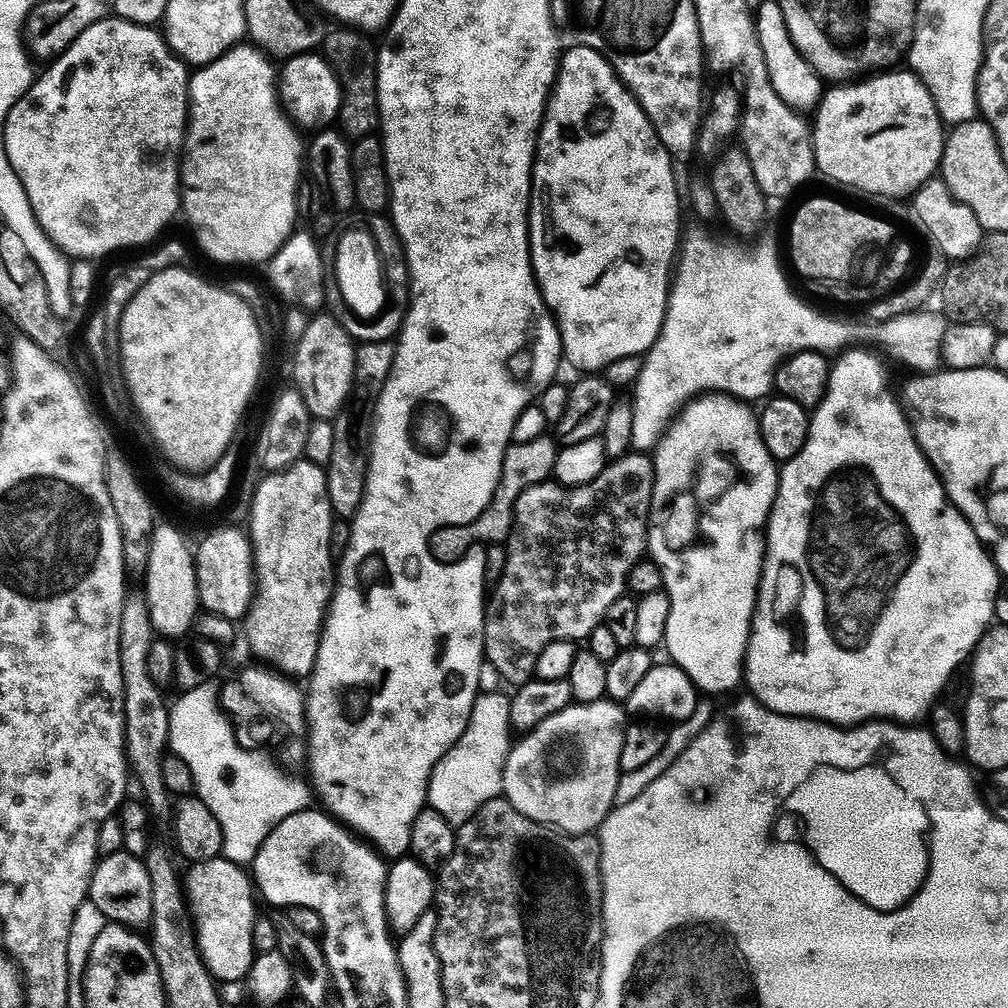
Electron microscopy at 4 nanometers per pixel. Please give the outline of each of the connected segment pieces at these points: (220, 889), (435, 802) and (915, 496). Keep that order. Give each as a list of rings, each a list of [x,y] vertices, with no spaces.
[[[221,854],[209,860],[197,860],[192,868],[182,876],[182,887],[186,897],[190,920],[194,925],[196,946],[200,949],[200,957],[204,965],[208,967],[208,973],[217,981],[240,980],[243,981],[252,968],[254,949],[251,942],[252,927],[255,926],[258,913],[252,905],[252,892],[254,896],[254,884],[249,873],[244,872],[232,860],[227,860],[227,855]]]
[[[481,691],[472,707],[466,730],[458,738],[458,742],[454,742],[452,749],[442,754],[442,758],[434,766],[428,779],[427,803],[453,826],[465,824],[481,806],[501,795],[504,786],[504,759],[508,757],[510,747],[508,728],[512,724],[512,713],[512,700],[509,697],[504,697],[500,692]]]
[[[852,348],[852,349],[850,349],[850,350],[849,350],[849,352],[844,352],[844,353],[842,353],[842,354],[841,354],[841,356],[840,356],[840,357],[838,357],[838,358],[837,358],[837,360],[834,360],[834,363],[833,363],[833,364],[832,364],[832,365],[831,365],[831,368],[830,368],[830,371],[829,371],[829,374],[828,374],[828,389],[827,389],[827,390],[825,390],[825,392],[824,392],[824,396],[823,396],[823,398],[821,398],[821,400],[820,400],[820,402],[819,402],[819,404],[817,404],[817,405],[816,405],[816,407],[815,407],[815,408],[813,408],[813,409],[811,409],[811,412],[810,412],[810,419],[809,419],[809,421],[808,421],[808,437],[807,437],[807,438],[806,438],[806,442],[805,442],[805,443],[804,443],[804,445],[803,445],[803,446],[802,446],[802,450],[798,450],[798,454],[794,454],[794,455],[793,455],[793,456],[792,456],[792,457],[791,457],[791,458],[790,458],[790,459],[789,459],[789,460],[786,460],[786,461],[783,461],[783,464],[782,464],[782,467],[781,467],[781,468],[780,468],[780,469],[779,469],[779,472],[778,472],[778,479],[777,479],[777,482],[776,482],[776,497],[775,497],[775,498],[774,498],[774,502],[773,502],[773,503],[772,503],[772,509],[771,509],[771,510],[770,510],[770,514],[769,514],[769,515],[768,515],[768,523],[767,523],[767,525],[766,525],[766,539],[765,539],[765,541],[764,541],[764,565],[763,565],[763,566],[762,566],[762,570],[761,570],[761,571],[760,571],[760,589],[758,589],[758,591],[756,591],[756,609],[755,609],[755,610],[754,610],[754,611],[752,611],[752,632],[751,632],[751,633],[750,633],[750,634],[749,634],[749,636],[748,636],[748,649],[746,649],[746,651],[745,651],[745,652],[744,652],[744,674],[743,674],[743,679],[744,679],[744,680],[745,680],[745,681],[746,681],[746,688],[747,688],[747,684],[748,684],[748,688],[749,688],[749,690],[750,690],[750,691],[752,691],[752,692],[749,692],[749,693],[751,693],[751,695],[752,695],[752,696],[753,696],[753,697],[755,697],[755,699],[757,699],[757,700],[759,700],[759,701],[760,701],[760,703],[761,703],[761,704],[764,704],[764,705],[765,705],[765,706],[766,706],[766,707],[768,707],[768,708],[769,708],[769,710],[770,710],[770,711],[772,711],[772,712],[781,712],[781,713],[782,713],[782,714],[786,714],[786,715],[787,715],[787,716],[810,716],[810,717],[812,717],[812,719],[813,719],[813,720],[825,720],[825,721],[826,721],[826,723],[828,723],[828,724],[835,724],[835,725],[837,725],[837,726],[855,726],[855,725],[858,725],[858,724],[862,724],[862,723],[865,723],[865,722],[867,722],[867,721],[869,721],[869,720],[891,720],[891,721],[893,721],[893,722],[916,722],[916,721],[919,721],[919,720],[916,720],[916,719],[918,719],[918,718],[919,718],[919,716],[924,716],[924,717],[927,717],[927,716],[928,716],[928,715],[929,715],[929,712],[930,712],[930,709],[931,709],[931,708],[932,708],[932,707],[933,707],[933,705],[935,705],[935,704],[936,704],[936,703],[937,703],[937,701],[939,701],[939,700],[940,700],[940,699],[941,699],[941,696],[940,696],[940,691],[942,691],[942,690],[943,690],[943,688],[944,688],[944,687],[946,687],[946,686],[947,686],[947,684],[948,684],[948,679],[950,679],[950,678],[951,678],[951,676],[952,676],[952,675],[954,675],[954,674],[955,674],[955,672],[956,672],[956,667],[958,667],[958,666],[959,666],[959,664],[960,664],[960,663],[962,663],[962,662],[963,662],[963,660],[964,660],[964,663],[965,663],[965,661],[967,661],[967,660],[968,660],[968,659],[969,659],[969,657],[971,657],[971,655],[972,655],[972,653],[973,653],[973,651],[974,651],[974,649],[975,649],[975,646],[976,646],[976,643],[978,643],[978,641],[980,641],[980,639],[982,639],[982,638],[983,638],[983,637],[984,637],[984,634],[985,634],[985,632],[987,632],[987,631],[988,631],[988,629],[989,629],[989,627],[990,627],[990,625],[991,625],[991,624],[992,624],[992,623],[993,623],[993,620],[992,620],[992,615],[994,615],[994,614],[995,614],[995,612],[996,612],[996,591],[998,591],[998,590],[999,590],[999,588],[1000,588],[1000,583],[1002,583],[1002,577],[1001,577],[1001,575],[1000,575],[1000,573],[999,573],[999,571],[998,571],[998,569],[997,569],[997,566],[996,566],[996,561],[995,561],[995,560],[993,560],[993,559],[992,559],[992,557],[991,557],[991,555],[990,555],[990,552],[989,552],[989,549],[988,549],[988,548],[987,548],[987,547],[986,547],[986,545],[985,545],[985,543],[984,543],[984,541],[983,541],[983,540],[980,540],[980,539],[979,539],[979,538],[978,538],[978,534],[977,534],[977,533],[976,533],[976,531],[975,531],[975,530],[973,530],[973,528],[972,528],[972,524],[971,524],[971,523],[970,523],[970,521],[968,521],[968,519],[966,519],[966,517],[965,517],[965,516],[963,516],[963,515],[962,515],[962,513],[961,513],[961,512],[960,512],[960,510],[959,510],[959,508],[957,508],[957,507],[956,507],[956,505],[955,505],[955,504],[953,504],[953,503],[952,503],[952,501],[951,501],[951,500],[949,500],[949,498],[948,498],[948,494],[947,494],[947,491],[946,491],[946,489],[945,489],[945,487],[944,487],[944,482],[943,482],[943,480],[941,480],[941,479],[940,479],[940,477],[939,477],[939,476],[937,476],[937,474],[936,474],[936,469],[935,469],[935,468],[933,468],[933,466],[932,466],[932,463],[931,463],[931,461],[929,461],[929,460],[927,460],[927,458],[925,458],[925,456],[924,456],[924,451],[923,451],[923,449],[921,449],[921,448],[920,448],[920,447],[919,447],[919,446],[918,446],[918,442],[917,442],[917,441],[916,441],[916,436],[915,436],[915,435],[914,435],[914,434],[913,434],[913,433],[912,433],[912,425],[911,425],[911,424],[909,424],[909,422],[908,422],[908,417],[907,417],[907,415],[906,415],[906,412],[905,412],[905,409],[904,409],[904,408],[903,408],[903,407],[902,407],[902,404],[901,404],[901,401],[900,401],[900,400],[899,400],[899,399],[897,399],[897,397],[896,397],[896,400],[895,400],[895,398],[894,398],[894,397],[892,397],[892,392],[891,392],[891,390],[890,390],[890,389],[888,389],[888,384],[887,384],[887,382],[886,382],[886,381],[884,381],[884,368],[883,368],[883,366],[882,366],[882,365],[880,365],[880,360],[879,360],[879,358],[878,358],[878,357],[876,357],[876,356],[871,356],[871,354],[870,354],[870,353],[868,353],[868,352],[863,352],[863,350],[862,350],[862,349],[860,349],[860,348]]]

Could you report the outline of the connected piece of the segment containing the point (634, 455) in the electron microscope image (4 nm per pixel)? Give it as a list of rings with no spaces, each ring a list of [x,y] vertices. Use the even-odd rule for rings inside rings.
[[[629,450],[623,456],[609,459],[601,473],[585,484],[570,486],[549,478],[540,484],[522,490],[522,494],[518,494],[518,502],[514,506],[514,522],[506,541],[504,569],[496,584],[500,587],[500,596],[504,596],[504,600],[508,600],[508,604],[512,604],[512,600],[536,600],[536,604],[544,604],[544,608],[548,608],[548,604],[552,604],[552,608],[560,608],[560,600],[564,600],[564,604],[568,604],[568,600],[572,600],[572,608],[576,608],[576,616],[580,616],[580,620],[576,620],[576,628],[580,628],[580,624],[584,624],[584,628],[588,628],[588,616],[592,616],[592,620],[603,621],[606,610],[610,610],[610,602],[614,602],[614,598],[625,595],[624,583],[627,582],[632,567],[635,569],[645,555],[649,538],[648,507],[651,501],[652,456],[640,450]]]

